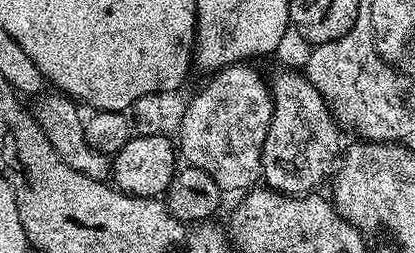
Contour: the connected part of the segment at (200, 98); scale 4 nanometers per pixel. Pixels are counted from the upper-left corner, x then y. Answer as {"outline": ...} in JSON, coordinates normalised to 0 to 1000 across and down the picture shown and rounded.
{"outline":[[[600,249],[561,253],[557,269],[533,269],[504,304],[506,316],[467,383],[455,383],[448,447],[441,451],[436,506],[424,526],[424,569],[451,652],[511,688],[511,719],[535,743],[537,763],[581,763],[602,751],[624,723],[631,696],[631,597],[648,490],[658,466],[658,387],[653,336]]]}

